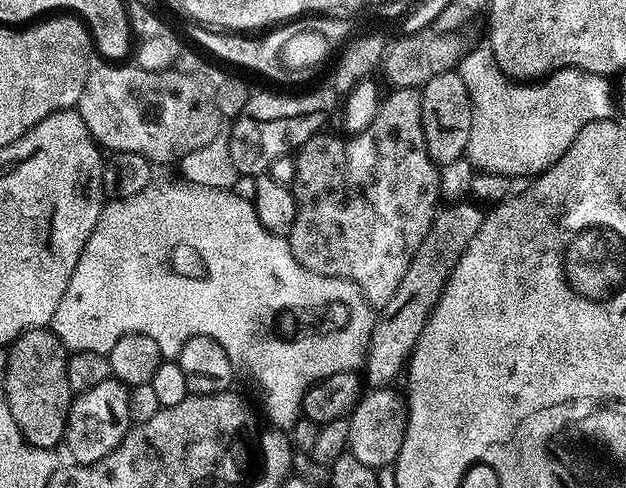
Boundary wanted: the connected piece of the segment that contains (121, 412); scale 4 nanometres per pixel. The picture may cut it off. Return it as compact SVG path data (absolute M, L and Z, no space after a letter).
M112 377L108 381L100 381L100 385L96 385L96 389L88 389L73 396L66 422L64 447L70 450L70 455L74 458L71 460L75 464L95 463L100 461L100 457L108 457L108 453L112 453L112 449L116 449L122 444L122 438L130 432L131 426L128 413L128 388L125 383L120 383Z

